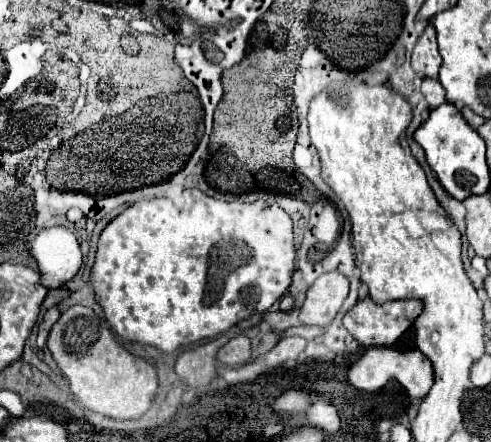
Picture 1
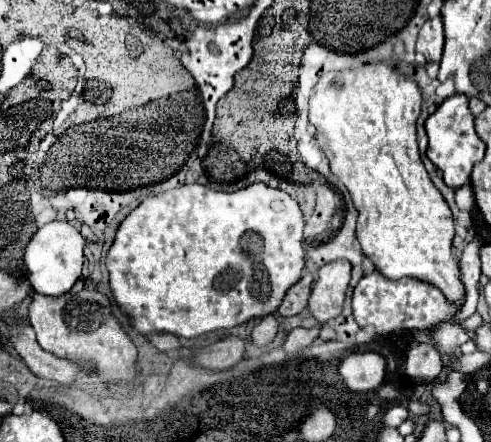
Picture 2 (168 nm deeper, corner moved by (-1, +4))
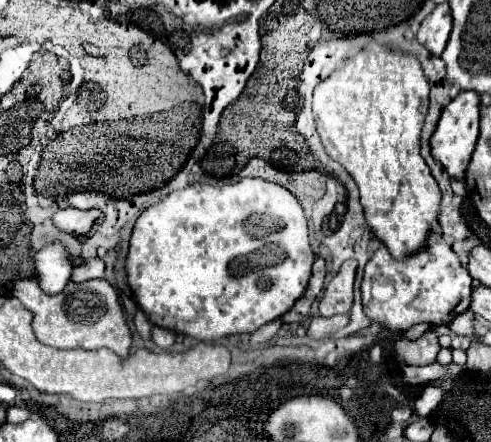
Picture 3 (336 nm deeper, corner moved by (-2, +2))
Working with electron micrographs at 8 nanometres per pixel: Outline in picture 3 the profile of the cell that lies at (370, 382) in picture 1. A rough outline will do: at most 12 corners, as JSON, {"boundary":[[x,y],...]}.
{"boundary":[[447,325],[433,326],[417,340],[401,336],[393,354],[405,364],[433,364],[439,354],[439,333]]}

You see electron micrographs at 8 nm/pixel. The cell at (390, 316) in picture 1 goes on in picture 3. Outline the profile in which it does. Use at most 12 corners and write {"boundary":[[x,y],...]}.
{"boundary":[[435,228],[365,266],[363,310],[387,330],[449,324],[471,276]]}

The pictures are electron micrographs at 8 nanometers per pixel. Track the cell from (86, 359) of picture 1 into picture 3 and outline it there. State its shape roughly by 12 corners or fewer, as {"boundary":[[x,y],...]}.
{"boundary":[[25,278],[13,296],[39,342],[129,354],[131,330],[107,280],[45,296]]}

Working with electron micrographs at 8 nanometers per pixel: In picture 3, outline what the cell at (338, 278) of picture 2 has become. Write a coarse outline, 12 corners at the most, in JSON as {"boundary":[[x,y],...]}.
{"boundary":[[347,260],[327,284],[319,314],[347,314],[357,260]]}

